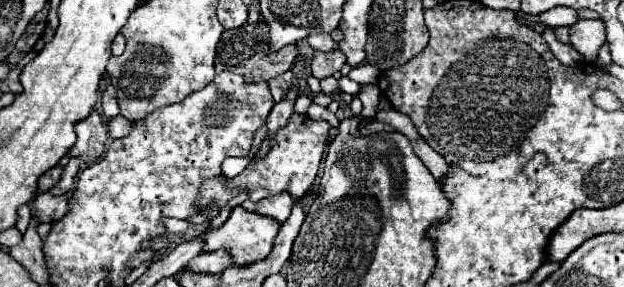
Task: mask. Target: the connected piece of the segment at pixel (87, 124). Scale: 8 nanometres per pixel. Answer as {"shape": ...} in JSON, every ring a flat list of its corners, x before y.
{"shape":[[94,109,86,119,78,121,74,127,78,133,78,141,70,149,70,157,82,157,84,165,90,165,104,153,108,141,108,125]]}

